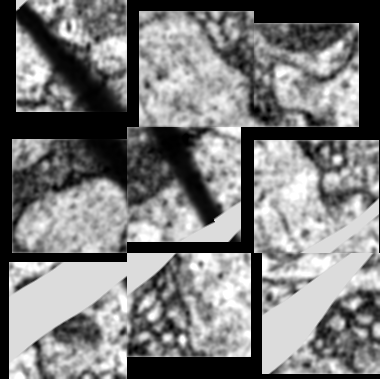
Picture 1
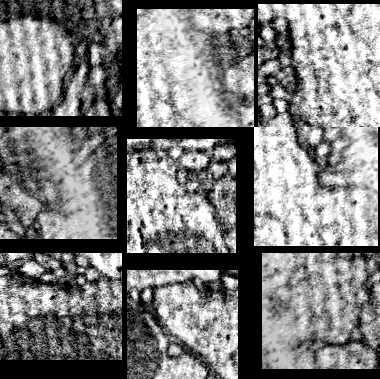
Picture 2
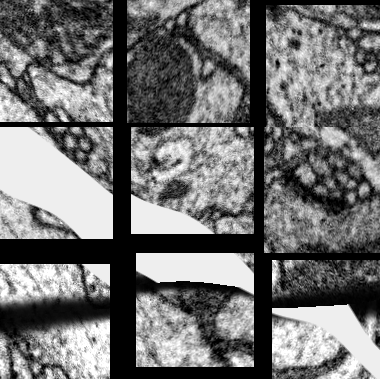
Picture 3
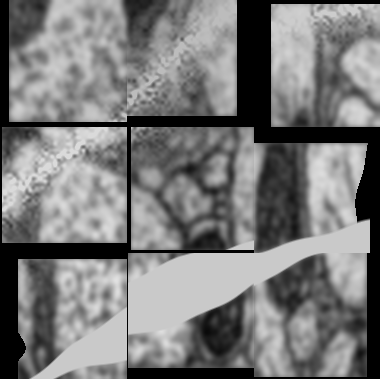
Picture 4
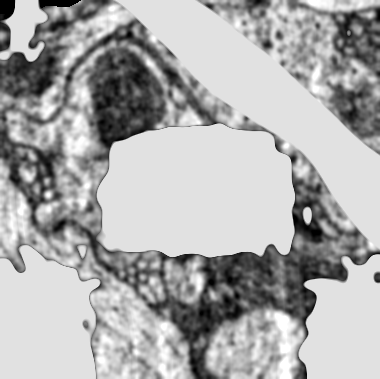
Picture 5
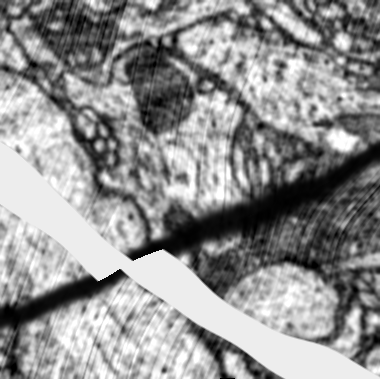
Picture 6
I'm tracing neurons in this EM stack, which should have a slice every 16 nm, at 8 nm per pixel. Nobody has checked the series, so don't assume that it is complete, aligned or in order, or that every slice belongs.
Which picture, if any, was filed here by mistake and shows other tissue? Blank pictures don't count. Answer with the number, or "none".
4

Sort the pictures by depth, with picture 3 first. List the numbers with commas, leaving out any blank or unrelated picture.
3, 2, 6, 1, 5

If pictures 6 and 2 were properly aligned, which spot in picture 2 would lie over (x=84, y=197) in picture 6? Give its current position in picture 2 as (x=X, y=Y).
(x=306, y=198)

